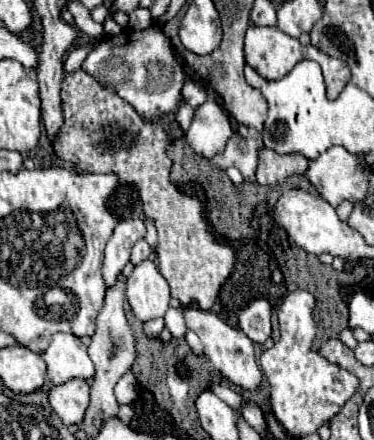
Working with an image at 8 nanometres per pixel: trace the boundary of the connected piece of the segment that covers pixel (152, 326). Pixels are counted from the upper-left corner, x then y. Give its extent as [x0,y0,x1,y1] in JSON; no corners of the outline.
[143,319,165,339]

